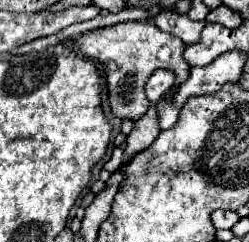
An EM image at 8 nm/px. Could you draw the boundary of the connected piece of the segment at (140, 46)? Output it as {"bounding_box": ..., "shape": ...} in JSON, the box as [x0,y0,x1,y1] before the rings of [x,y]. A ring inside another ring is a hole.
{"bounding_box":[75,21,191,121],"shape":[[[147,21],[117,23],[111,27],[89,31],[75,41],[75,47],[105,67],[111,109],[113,109],[113,115],[119,119],[137,121],[141,115],[145,115],[151,103],[145,99],[143,87],[149,75],[153,75],[153,71],[169,69],[175,73],[175,84],[168,91],[170,101],[177,87],[189,77],[189,69],[191,69],[183,57],[183,51],[187,45],[181,39],[173,37],[171,33],[163,33],[159,27],[155,27],[155,23],[147,23]]]}

